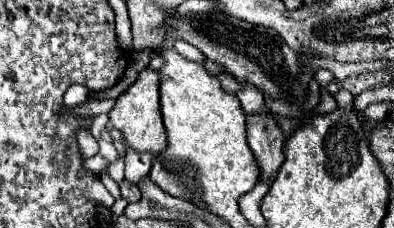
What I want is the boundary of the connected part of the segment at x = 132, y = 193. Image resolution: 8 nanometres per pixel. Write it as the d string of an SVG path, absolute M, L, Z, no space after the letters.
M129 180L119 182L119 188L121 188L121 196L123 196L127 202L137 202L137 200L141 198L139 188L137 188L133 182L129 182Z

